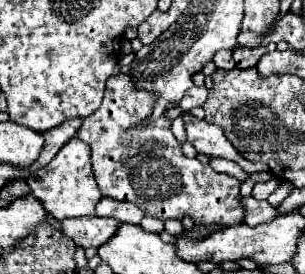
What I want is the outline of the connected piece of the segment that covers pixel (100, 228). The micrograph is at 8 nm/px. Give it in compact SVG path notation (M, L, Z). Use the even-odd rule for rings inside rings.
M79 217L79 219L63 219L63 233L75 241L75 245L87 247L101 247L109 241L115 231L119 229L119 221L103 219L103 217Z

